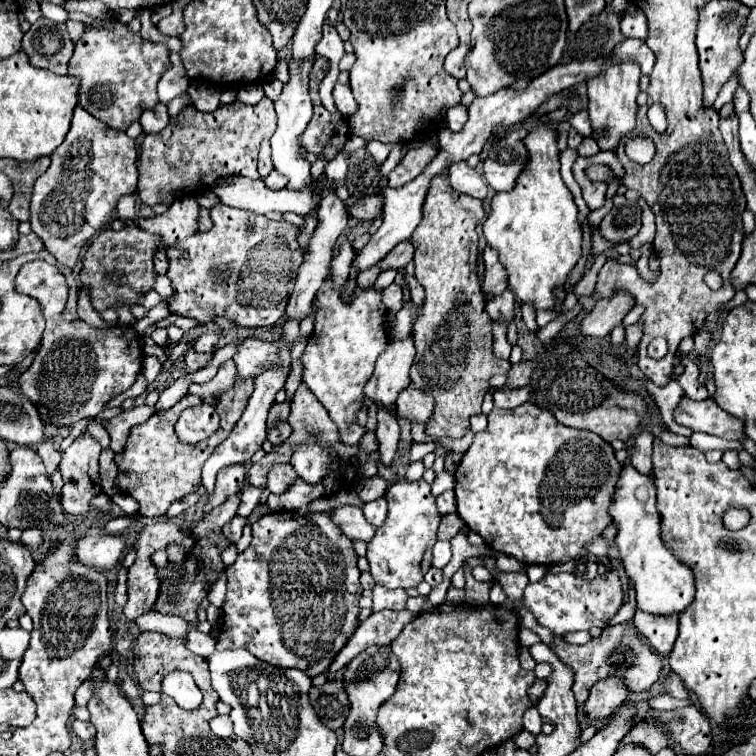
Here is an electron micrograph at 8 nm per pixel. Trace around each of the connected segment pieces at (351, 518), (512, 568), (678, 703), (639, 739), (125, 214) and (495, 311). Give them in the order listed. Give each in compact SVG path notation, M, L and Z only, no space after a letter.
M341 506L333 510L333 520L335 524L341 526L343 534L349 536L349 540L363 540L369 542L375 536L375 526L371 526L365 516L363 510L357 506Z
M497 556L497 572L517 572L519 568L525 568L519 564L519 560L515 560L513 556Z
M659 694L659 696L655 696L651 700L651 708L657 708L657 710L675 710L675 708L689 706L689 704L693 704L691 698L687 698L687 700L675 700L669 694Z
M639 720L633 726L633 730L621 740L619 746L623 746L623 744L643 744L645 748L651 750L651 754L657 754L659 750L669 746L669 736L661 724Z
M133 194L123 196L123 198L119 200L119 204L117 204L117 212L119 212L119 218L123 218L123 220L133 220L133 218L137 216L137 212L135 212L135 196L133 196Z
M505 290L499 296L495 296L491 302L487 302L487 312L493 320L509 324L513 320L513 304L515 304L513 292Z

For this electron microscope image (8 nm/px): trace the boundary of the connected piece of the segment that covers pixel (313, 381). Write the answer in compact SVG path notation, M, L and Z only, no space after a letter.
M327 278L317 292L315 332L309 338L309 344L301 356L305 366L303 382L327 408L329 416L341 432L341 442L347 446L357 446L359 438L365 432L365 428L355 422L359 408L363 406L363 386L371 378L375 360L389 344L389 338L383 330L387 310L381 302L381 290L357 288L351 304L341 302L341 290L343 288L335 290L331 280Z

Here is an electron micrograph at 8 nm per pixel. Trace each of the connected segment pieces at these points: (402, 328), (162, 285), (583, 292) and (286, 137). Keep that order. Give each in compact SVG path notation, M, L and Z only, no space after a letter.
M408 283L403 284L403 308L395 314L395 330L393 330L393 338L407 338L411 334L411 326L413 326L413 308L411 308L410 289Z
M157 275L153 289L163 298L167 298L173 294L171 281L165 275Z
M603 252L599 254L599 256L595 258L591 270L577 283L579 286L575 286L574 293L578 300L583 296L592 295L597 281L597 275L606 261L606 253Z
M311 56L309 60L289 60L289 80L283 84L283 92L281 96L273 102L275 104L275 112L277 112L277 130L271 136L271 148L273 148L273 164L275 170L279 170L283 176L289 178L287 188L303 188L303 184L309 184L313 178L309 174L309 162L305 158L299 156L299 152L303 150L299 144L299 136L303 134L303 130L307 128L311 116L313 116L313 104L309 98L309 72L311 66L315 62L315 56Z

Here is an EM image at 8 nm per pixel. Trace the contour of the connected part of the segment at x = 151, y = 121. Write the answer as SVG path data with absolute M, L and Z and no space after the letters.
M157 104L155 110L147 110L147 112L143 112L143 116L139 118L139 122L141 122L145 134L161 132L161 130L169 124L169 114L167 114L167 110L165 110L163 104Z

